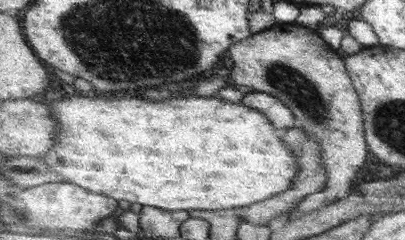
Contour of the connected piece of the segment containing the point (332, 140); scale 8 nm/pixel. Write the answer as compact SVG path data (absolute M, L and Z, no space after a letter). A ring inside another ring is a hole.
M296 23L277 24L274 27L256 33L244 41L235 43L229 50L233 61L232 81L235 85L246 86L254 92L266 93L274 98L281 99L297 117L297 127L312 134L323 149L323 160L329 175L324 192L310 195L305 203L296 206L288 219L302 217L314 212L320 207L336 203L350 195L350 186L356 179L360 167L366 161L369 144L365 138L365 120L363 117L362 102L346 68L345 59L339 52L332 49L317 32L316 29L299 26Z

